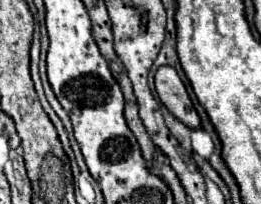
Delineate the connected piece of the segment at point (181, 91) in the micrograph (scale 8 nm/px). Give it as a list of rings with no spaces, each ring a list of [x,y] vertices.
[[[159,67],[155,73],[155,89],[161,103],[187,127],[199,127],[199,115],[187,95],[187,89],[173,67]]]

